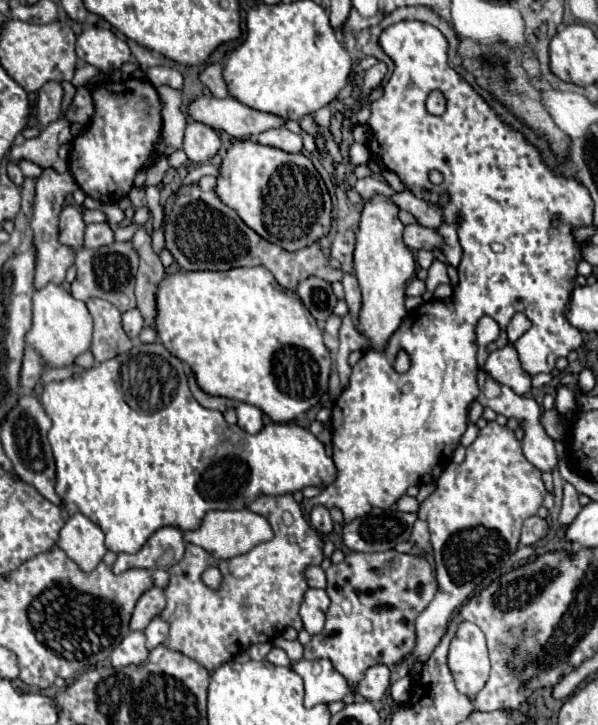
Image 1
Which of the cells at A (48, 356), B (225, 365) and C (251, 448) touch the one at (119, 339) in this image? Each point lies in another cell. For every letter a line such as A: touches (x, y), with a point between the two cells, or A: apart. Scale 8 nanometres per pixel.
A: touches (92, 324)
B: apart
C: touches (116, 355)

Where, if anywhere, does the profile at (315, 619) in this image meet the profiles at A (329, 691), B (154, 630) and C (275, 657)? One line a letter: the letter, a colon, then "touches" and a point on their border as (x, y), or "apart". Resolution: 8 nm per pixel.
A: apart
B: apart
C: apart

